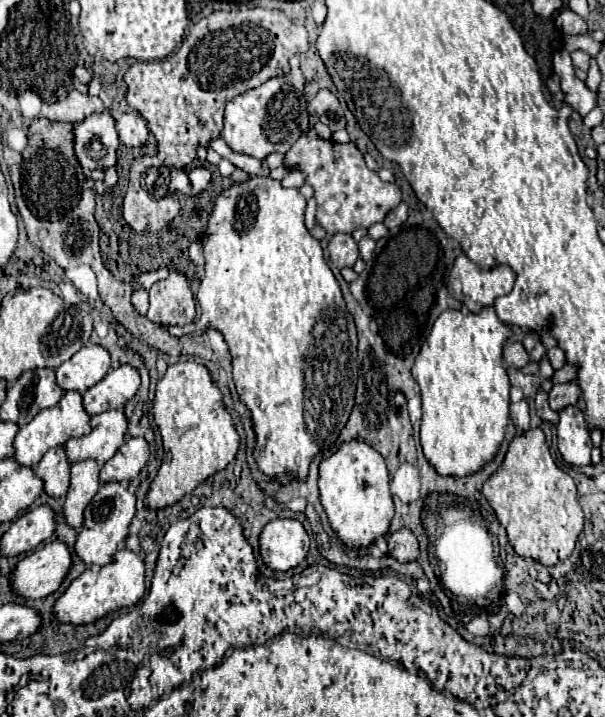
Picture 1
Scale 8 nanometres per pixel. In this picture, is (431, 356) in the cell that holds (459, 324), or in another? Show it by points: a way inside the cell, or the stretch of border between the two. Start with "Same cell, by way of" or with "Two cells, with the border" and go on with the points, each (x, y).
Same cell, by way of (434, 340)

